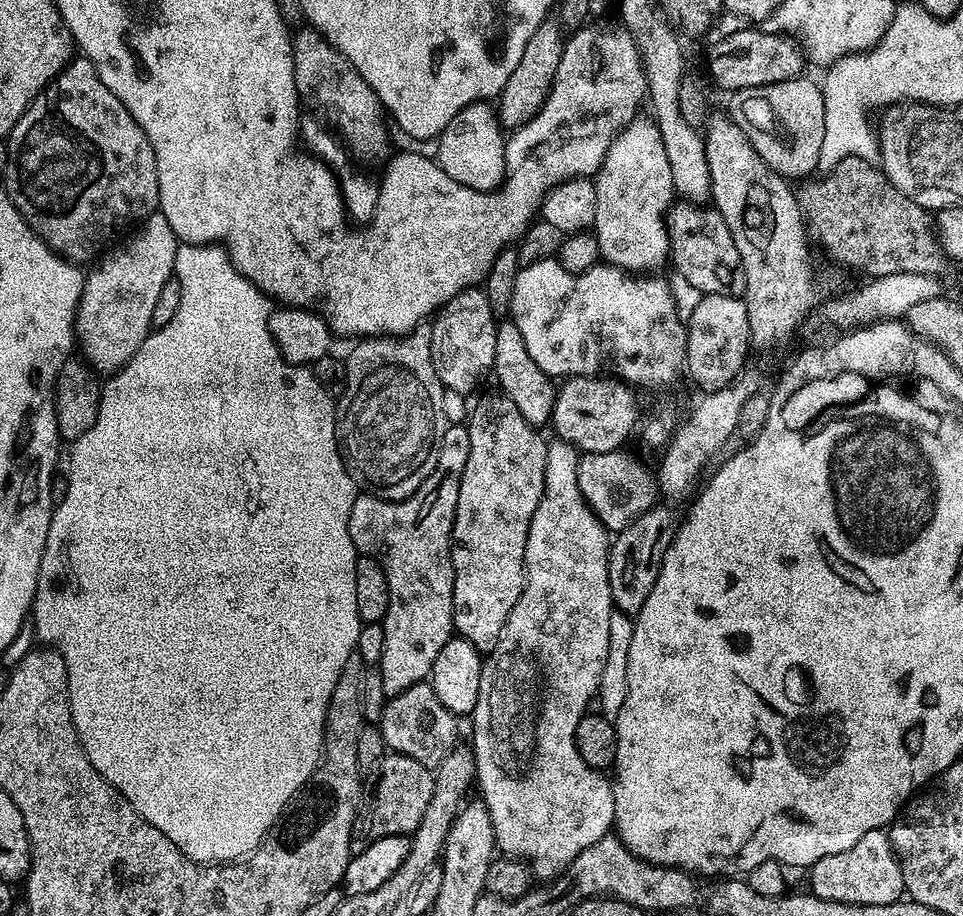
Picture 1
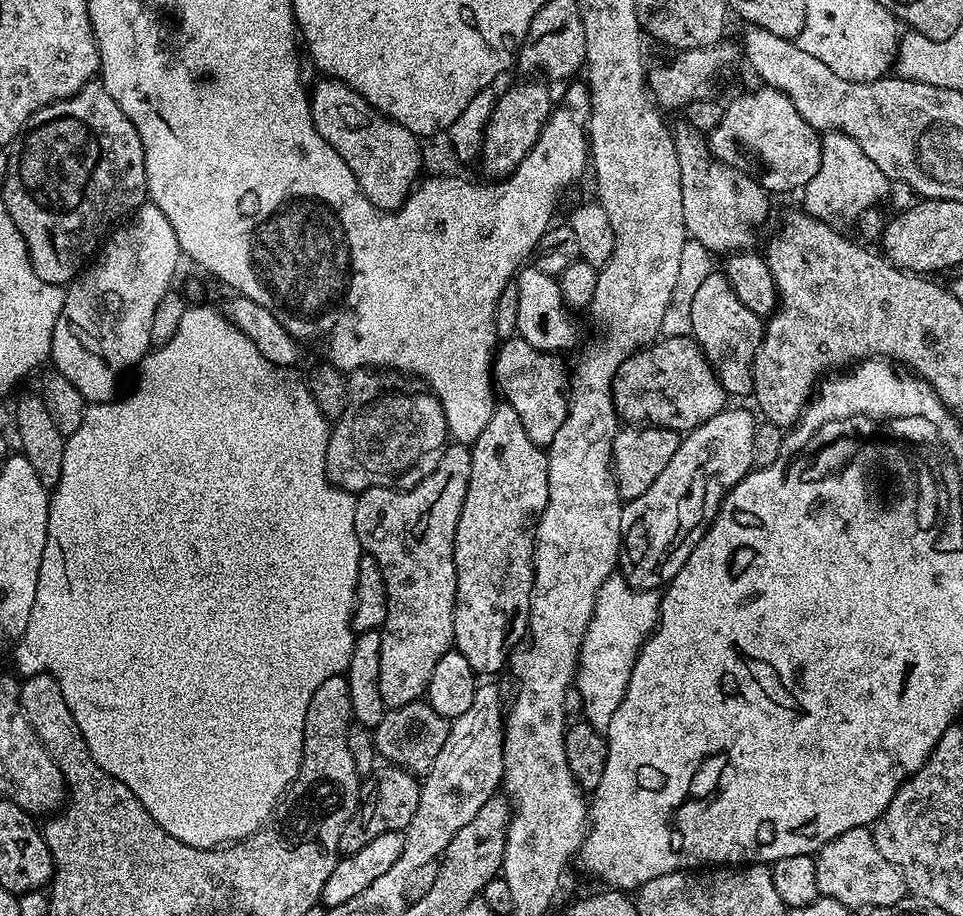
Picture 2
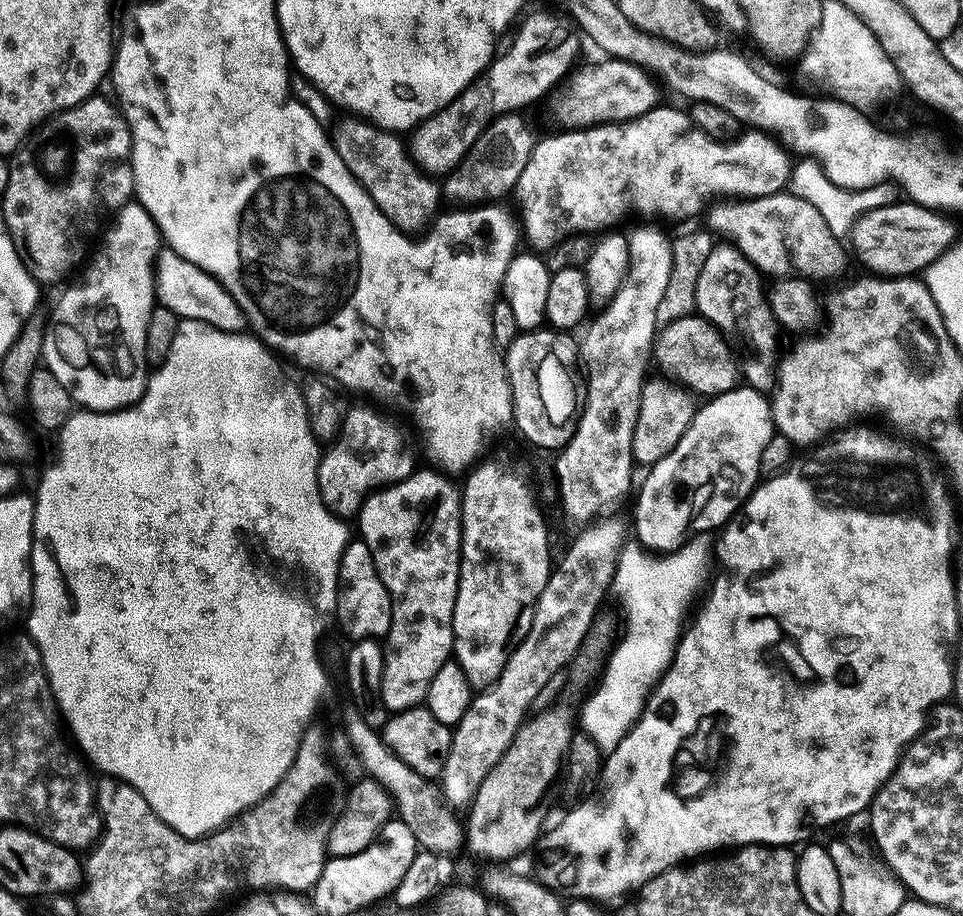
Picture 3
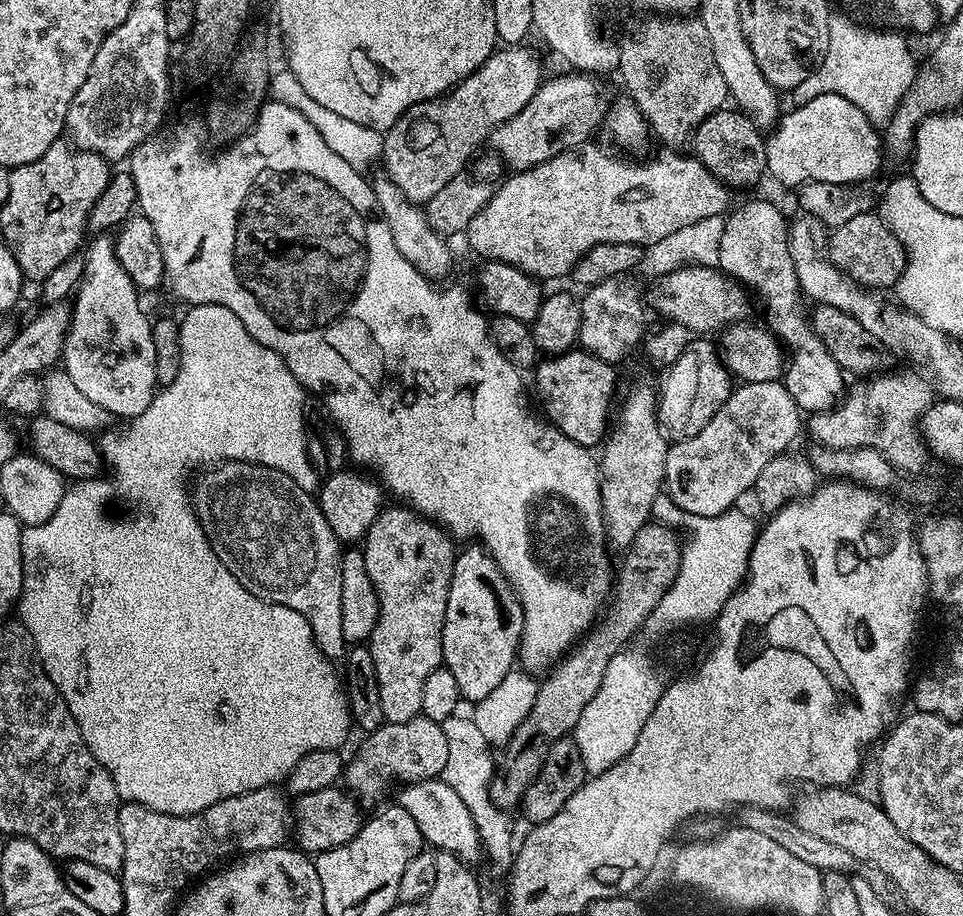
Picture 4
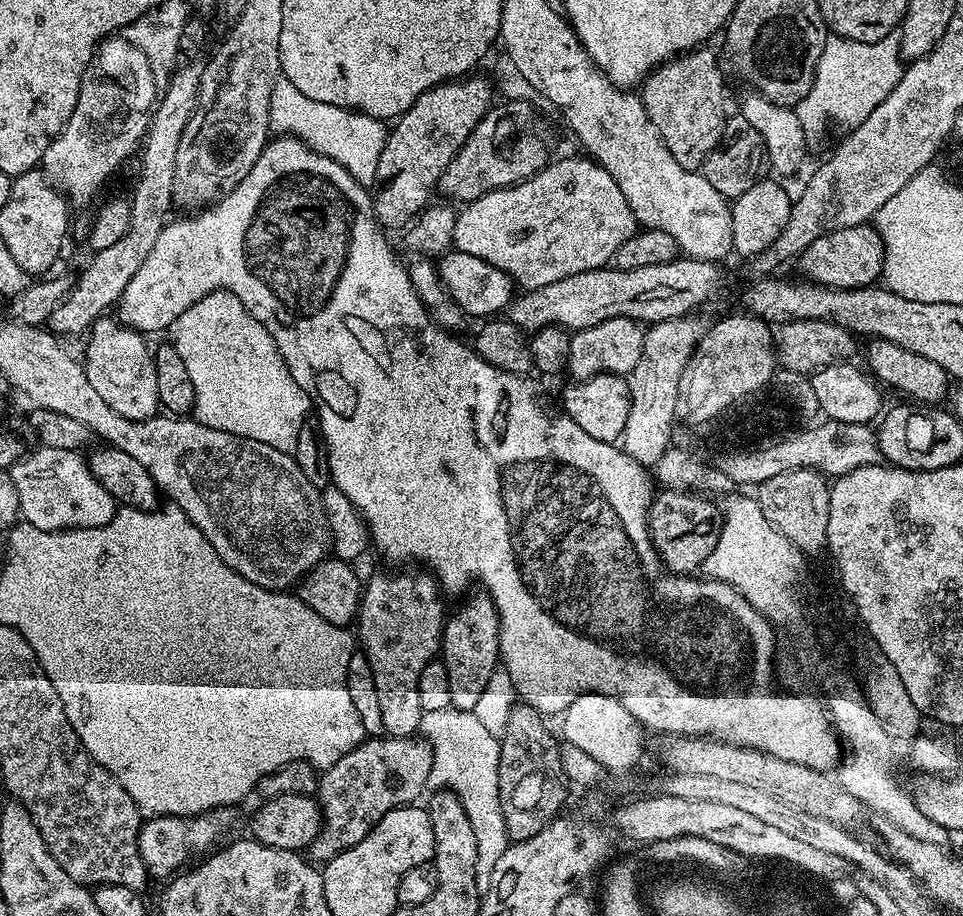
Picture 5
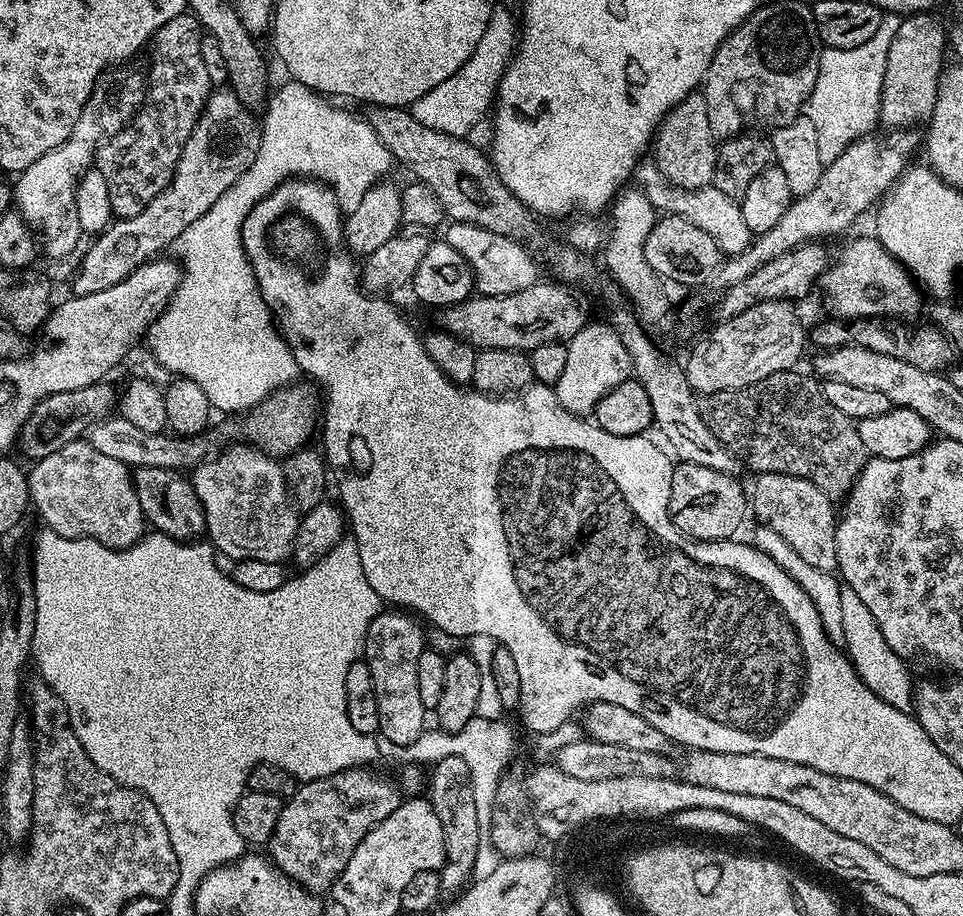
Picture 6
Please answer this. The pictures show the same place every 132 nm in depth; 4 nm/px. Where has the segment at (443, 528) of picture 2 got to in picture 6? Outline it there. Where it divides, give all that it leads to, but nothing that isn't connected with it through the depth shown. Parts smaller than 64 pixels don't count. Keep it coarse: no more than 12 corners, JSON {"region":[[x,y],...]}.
{"region":[[380,611],[362,658],[379,733],[403,746],[426,729],[415,615]]}

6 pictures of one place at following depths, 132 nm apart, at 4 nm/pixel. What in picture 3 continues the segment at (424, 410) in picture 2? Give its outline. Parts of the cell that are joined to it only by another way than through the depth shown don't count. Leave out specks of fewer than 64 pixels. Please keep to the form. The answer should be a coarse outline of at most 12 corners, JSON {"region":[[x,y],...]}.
{"region":[[345,411],[316,471],[322,502],[355,517],[417,467],[403,430]]}

